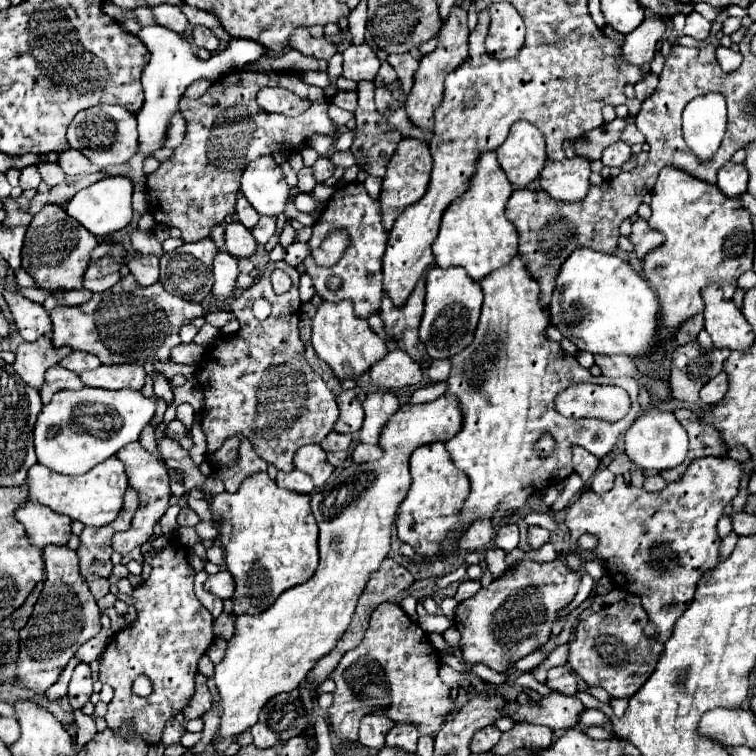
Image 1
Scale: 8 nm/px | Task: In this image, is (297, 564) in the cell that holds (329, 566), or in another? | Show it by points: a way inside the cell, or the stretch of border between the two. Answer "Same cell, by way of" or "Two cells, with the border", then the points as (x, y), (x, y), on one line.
Two cells, with the border (266, 609), (274, 605), (282, 593), (311, 579), (318, 568), (319, 527), (312, 511)

